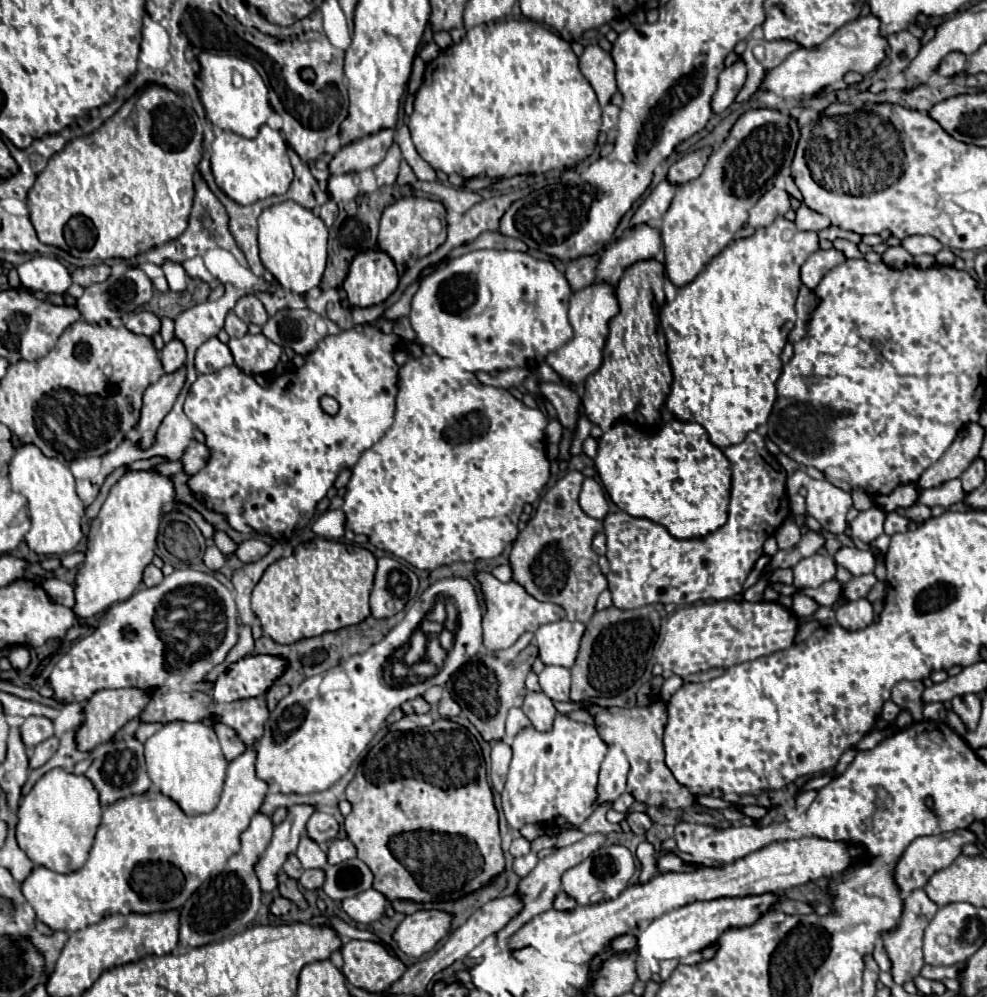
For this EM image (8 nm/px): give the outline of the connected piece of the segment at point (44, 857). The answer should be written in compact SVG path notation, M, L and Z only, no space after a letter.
M53 769L35 783L19 805L17 843L35 865L57 873L73 873L87 861L99 823L101 805L93 783L89 783L85 775Z

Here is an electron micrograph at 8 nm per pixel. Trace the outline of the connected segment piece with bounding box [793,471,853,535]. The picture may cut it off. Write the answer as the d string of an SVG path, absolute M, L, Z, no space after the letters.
M795 471L793 475L807 489L807 497L805 497L807 513L811 513L825 531L833 535L843 533L847 528L847 511L853 505L851 495L847 491L837 489L829 481L811 479L803 471Z

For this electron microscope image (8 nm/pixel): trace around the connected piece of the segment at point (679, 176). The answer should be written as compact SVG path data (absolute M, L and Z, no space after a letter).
M703 147L703 149L687 153L683 159L679 159L677 163L671 165L667 179L671 183L677 183L677 185L695 179L697 175L701 175L701 171L703 171L709 155L711 155L711 147Z

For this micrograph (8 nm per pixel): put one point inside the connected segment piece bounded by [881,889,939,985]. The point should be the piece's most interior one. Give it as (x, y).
(903, 944)

